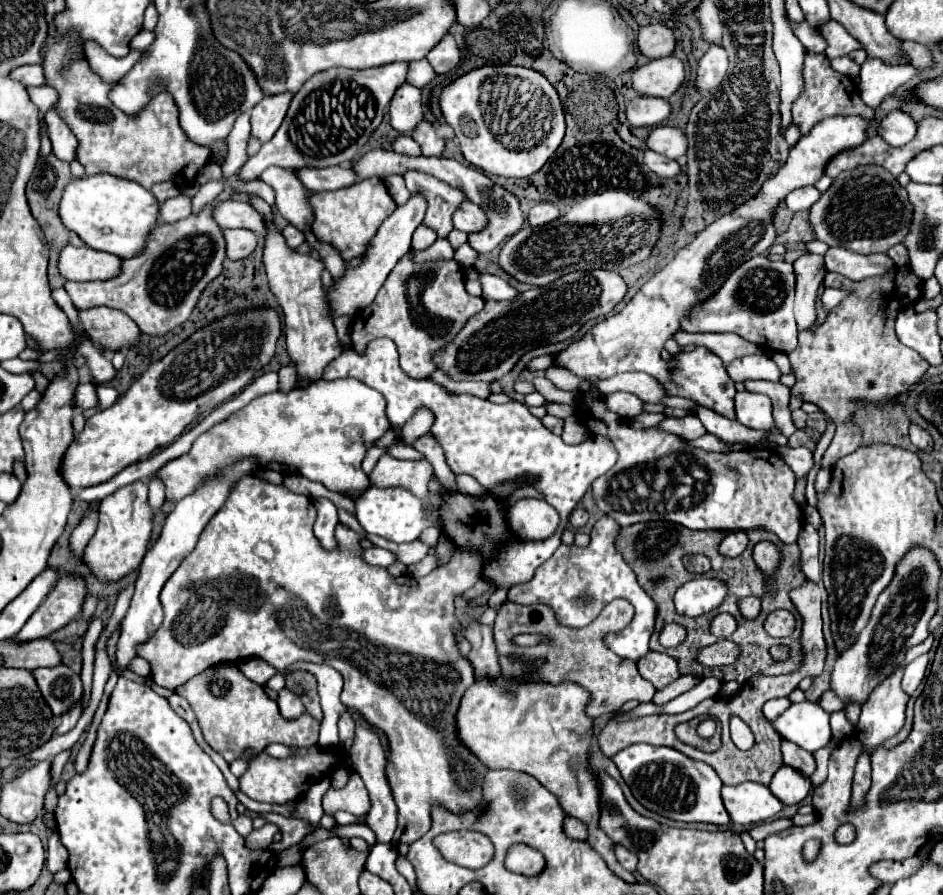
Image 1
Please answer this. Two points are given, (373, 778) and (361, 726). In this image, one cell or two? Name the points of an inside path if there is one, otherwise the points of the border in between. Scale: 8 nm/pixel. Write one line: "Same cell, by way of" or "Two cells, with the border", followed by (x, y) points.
Same cell, by way of (365, 769)

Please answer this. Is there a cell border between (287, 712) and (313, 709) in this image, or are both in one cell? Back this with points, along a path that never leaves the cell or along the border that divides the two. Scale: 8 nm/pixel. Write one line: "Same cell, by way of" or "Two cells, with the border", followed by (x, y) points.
Two cells, with the border (285, 687), (289, 688), (290, 690), (293, 690), (298, 696), (300, 696), (304, 706), (306, 707), (306, 713)

